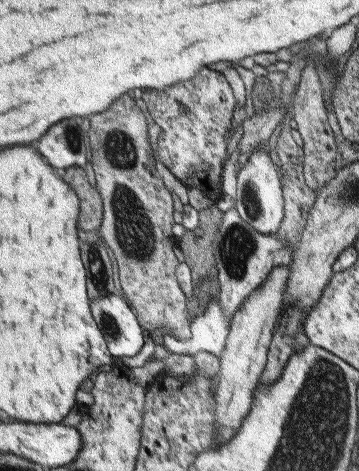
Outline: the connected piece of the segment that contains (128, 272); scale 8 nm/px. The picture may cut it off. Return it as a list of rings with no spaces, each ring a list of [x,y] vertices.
[[[130,97],[118,99],[116,103],[118,107],[90,115],[90,130],[87,131],[93,155],[90,163],[103,203],[99,238],[112,254],[118,286],[128,295],[126,303],[133,309],[142,329],[152,332],[164,327],[176,339],[190,339],[192,317],[175,272],[181,263],[174,254],[178,241],[172,233],[175,224],[172,193],[150,161],[152,147],[144,113]]]

